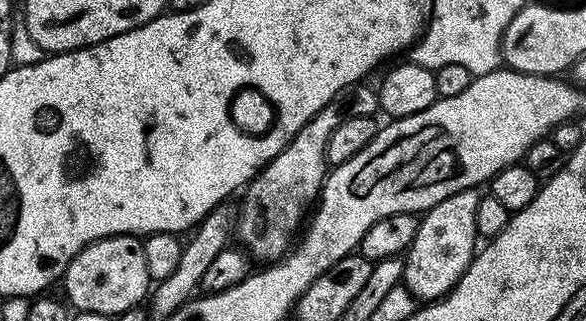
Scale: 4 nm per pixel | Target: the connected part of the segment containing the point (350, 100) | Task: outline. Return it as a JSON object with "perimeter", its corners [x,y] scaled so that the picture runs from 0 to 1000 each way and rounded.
{"perimeter":[[[619,252],[589,271],[575,308],[553,327],[553,340],[546,340],[546,352],[539,352],[539,364],[532,364],[505,427],[498,427],[490,458],[420,573],[411,611],[413,648],[403,657],[403,732],[406,720],[413,741],[411,766],[423,776],[428,798],[433,791],[440,807],[454,807],[447,813],[473,813],[490,791],[503,741],[502,717],[517,704],[526,660],[548,611],[549,573],[560,542],[556,455],[560,427],[567,427],[567,402],[573,402],[584,371],[638,358],[647,343],[645,287],[628,262]]]}

